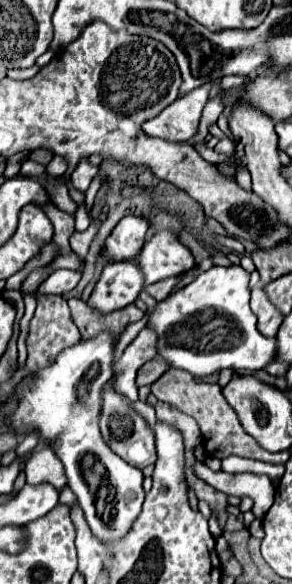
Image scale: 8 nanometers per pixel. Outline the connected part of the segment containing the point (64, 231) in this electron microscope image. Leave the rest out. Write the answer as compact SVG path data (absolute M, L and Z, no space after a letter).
M53 203L45 205L43 211L47 213L47 217L51 217L51 223L53 223L53 227L55 227L53 241L59 245L61 255L67 255L67 253L71 251L71 247L69 247L69 237L71 237L71 233L75 231L75 229L73 229L73 217L71 217L69 213L59 211Z

